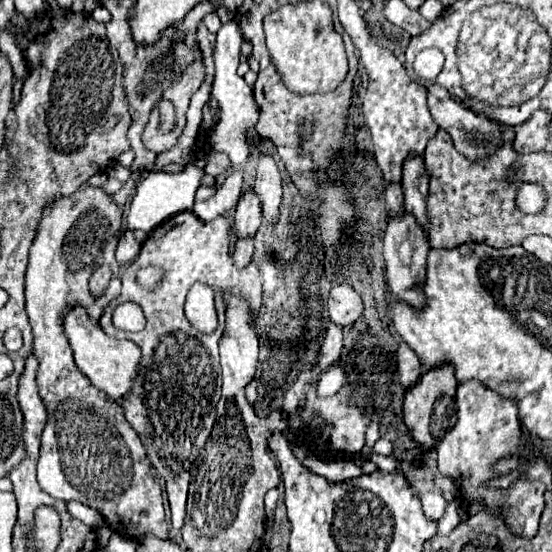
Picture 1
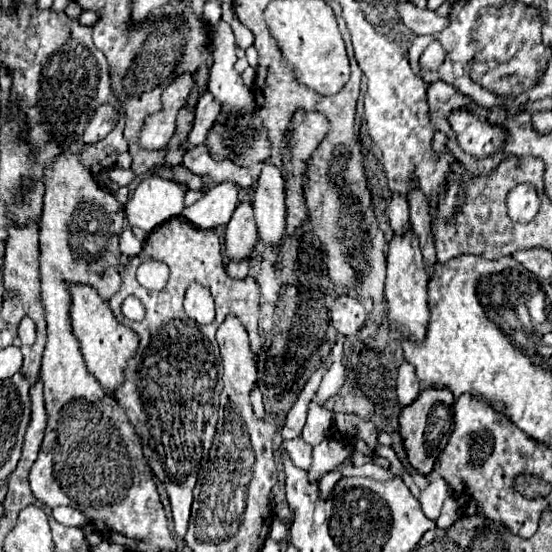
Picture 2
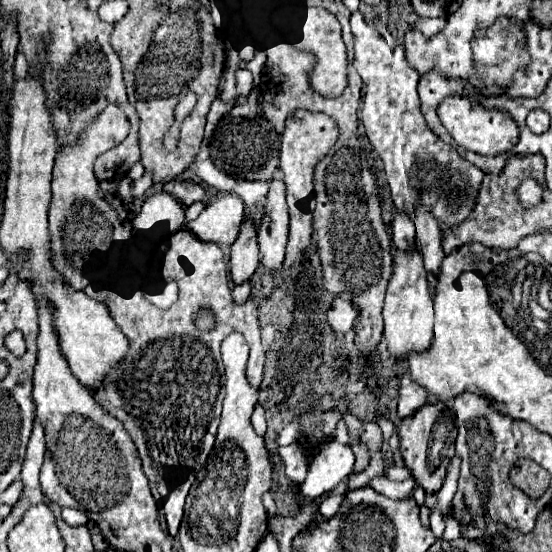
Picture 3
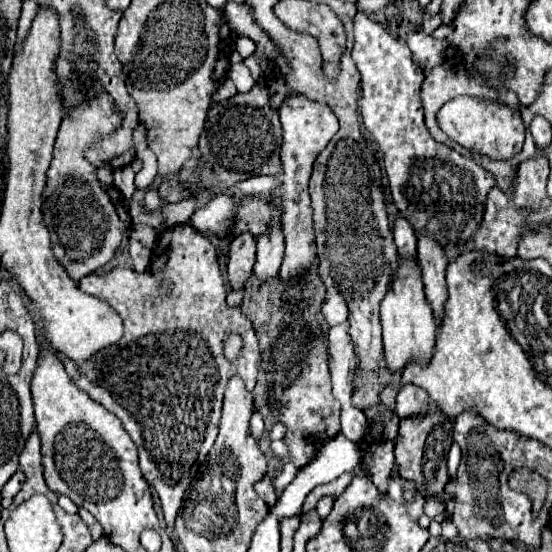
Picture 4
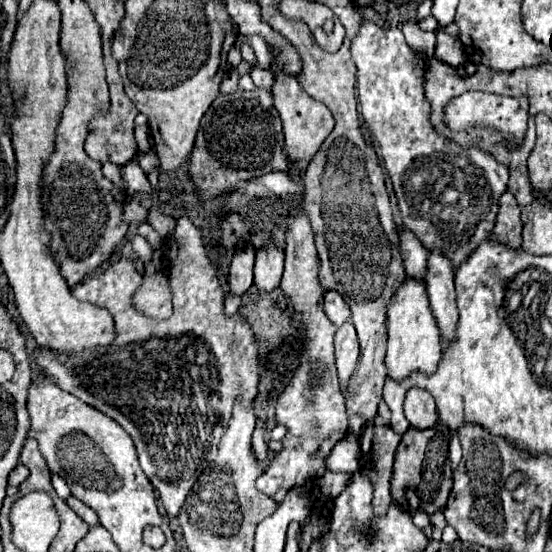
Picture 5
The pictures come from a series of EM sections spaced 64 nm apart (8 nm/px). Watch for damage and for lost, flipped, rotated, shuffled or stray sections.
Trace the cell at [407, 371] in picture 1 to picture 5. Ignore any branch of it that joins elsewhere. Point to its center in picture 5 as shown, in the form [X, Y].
[421, 409]

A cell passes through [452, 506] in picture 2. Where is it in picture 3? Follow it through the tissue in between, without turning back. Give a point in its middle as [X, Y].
[453, 529]

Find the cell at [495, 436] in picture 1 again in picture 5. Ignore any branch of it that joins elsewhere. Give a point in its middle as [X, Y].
[482, 512]

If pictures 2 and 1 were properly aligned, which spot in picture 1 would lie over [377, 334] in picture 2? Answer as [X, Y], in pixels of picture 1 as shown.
[374, 325]

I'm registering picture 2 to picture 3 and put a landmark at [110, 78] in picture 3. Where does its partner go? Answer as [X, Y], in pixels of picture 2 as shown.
[97, 76]

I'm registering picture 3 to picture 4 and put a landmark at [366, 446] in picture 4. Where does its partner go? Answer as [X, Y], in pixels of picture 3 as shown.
[368, 453]

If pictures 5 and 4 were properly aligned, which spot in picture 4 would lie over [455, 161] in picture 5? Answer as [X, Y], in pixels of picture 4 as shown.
[451, 163]

